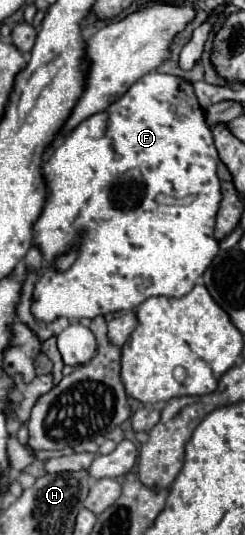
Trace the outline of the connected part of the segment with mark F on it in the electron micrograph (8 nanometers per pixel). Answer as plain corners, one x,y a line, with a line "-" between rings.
147,73
143,75
137,83
133,83
129,87
129,91
119,97
115,103
111,103
105,111
95,113
91,117
87,117
85,121
81,121
75,129
71,129
63,143
57,145
57,149
51,153
51,157
45,161
43,165
43,175
49,187
49,197
45,203
45,209
41,213
41,217
35,223
35,245
43,251
43,257
49,261
49,265
53,265
55,257
61,253
67,253
73,245
79,245
81,241
81,253
77,257
77,261
71,265
71,269
59,273
53,267
47,273
41,273
37,285
35,285
35,293
33,293
33,315
43,321
43,323
53,323
57,317
69,319
69,321
79,321
83,317
93,319
97,315
107,315
113,311
133,311
139,307
139,303
143,303
145,299
153,297
153,295
165,295
165,297
183,297
187,295
195,281
203,275
203,271
211,265
211,259
219,253
219,243
213,237
213,227
215,227
215,213
219,209
221,203
221,183
217,177
217,163
219,163
219,155
217,149
213,145
213,133
205,121
205,113
195,97
193,91
193,83
177,77
177,75
169,75
169,73

